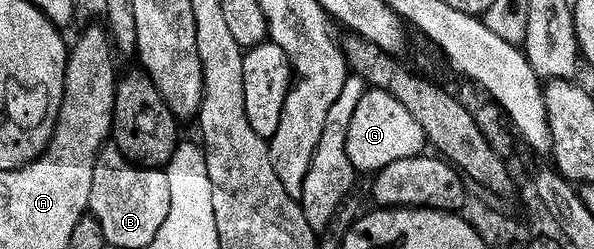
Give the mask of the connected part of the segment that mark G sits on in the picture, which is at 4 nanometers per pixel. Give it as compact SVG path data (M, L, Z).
M366 88L363 99L359 99L355 107L355 115L351 115L351 127L347 127L347 159L351 159L358 174L373 175L395 159L416 157L426 145L423 127L414 125L411 111L407 111L395 95L382 89Z

